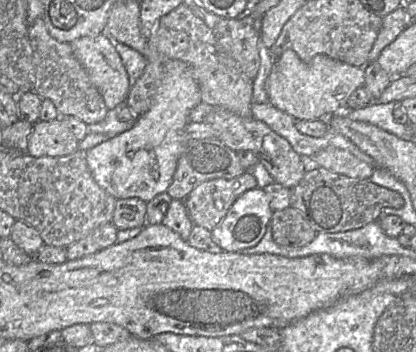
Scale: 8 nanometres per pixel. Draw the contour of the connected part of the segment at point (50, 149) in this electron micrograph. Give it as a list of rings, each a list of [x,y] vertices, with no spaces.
[[[60,117],[32,126],[26,153],[33,157],[62,157],[78,150],[79,142]]]

